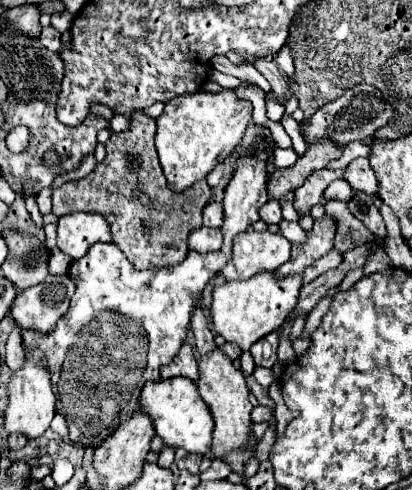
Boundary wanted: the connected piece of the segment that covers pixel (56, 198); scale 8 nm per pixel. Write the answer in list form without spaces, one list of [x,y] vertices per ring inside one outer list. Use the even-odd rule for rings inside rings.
[[[135,110],[129,116],[129,128],[111,134],[105,144],[107,156],[81,180],[65,182],[53,190],[53,214],[65,216],[71,212],[101,214],[111,228],[113,244],[127,256],[137,270],[145,268],[167,268],[181,264],[189,252],[187,236],[191,230],[201,226],[201,210],[211,200],[211,188],[205,180],[189,186],[185,192],[173,192],[167,186],[163,170],[159,166],[155,150],[155,118],[143,110]],[[133,192],[145,192],[149,204],[145,212],[133,212]]]

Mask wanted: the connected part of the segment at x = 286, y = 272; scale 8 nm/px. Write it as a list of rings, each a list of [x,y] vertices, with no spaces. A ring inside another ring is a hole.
[[[323,216],[321,220],[317,220],[313,230],[309,232],[309,240],[301,248],[291,250],[291,258],[281,268],[275,270],[275,278],[283,280],[287,276],[301,274],[305,266],[311,266],[317,258],[325,256],[333,248],[333,232],[335,224],[331,218]]]

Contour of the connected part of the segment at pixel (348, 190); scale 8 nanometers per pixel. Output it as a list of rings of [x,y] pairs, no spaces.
[[[333,180],[333,184],[329,184],[329,188],[325,188],[325,200],[343,200],[349,202],[353,194],[353,188],[345,182],[345,180]]]

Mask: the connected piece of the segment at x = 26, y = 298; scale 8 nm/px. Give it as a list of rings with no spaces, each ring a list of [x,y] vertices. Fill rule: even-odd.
[[[49,276],[45,282],[17,294],[9,312],[11,324],[19,330],[49,334],[69,310],[73,294],[75,284],[69,278]]]

